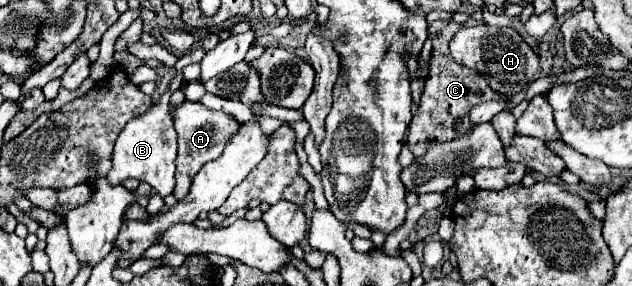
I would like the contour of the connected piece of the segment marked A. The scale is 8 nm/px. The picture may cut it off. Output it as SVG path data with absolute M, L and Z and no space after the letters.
M185 102L181 104L175 112L173 112L173 124L175 124L175 132L179 136L179 152L177 152L177 172L175 172L175 190L173 196L177 200L185 198L185 194L189 192L191 180L193 176L199 172L199 168L203 164L207 164L209 160L221 156L225 144L231 140L233 132L237 132L239 122L235 122L233 118L229 118L223 112L215 112L205 108L199 102Z

